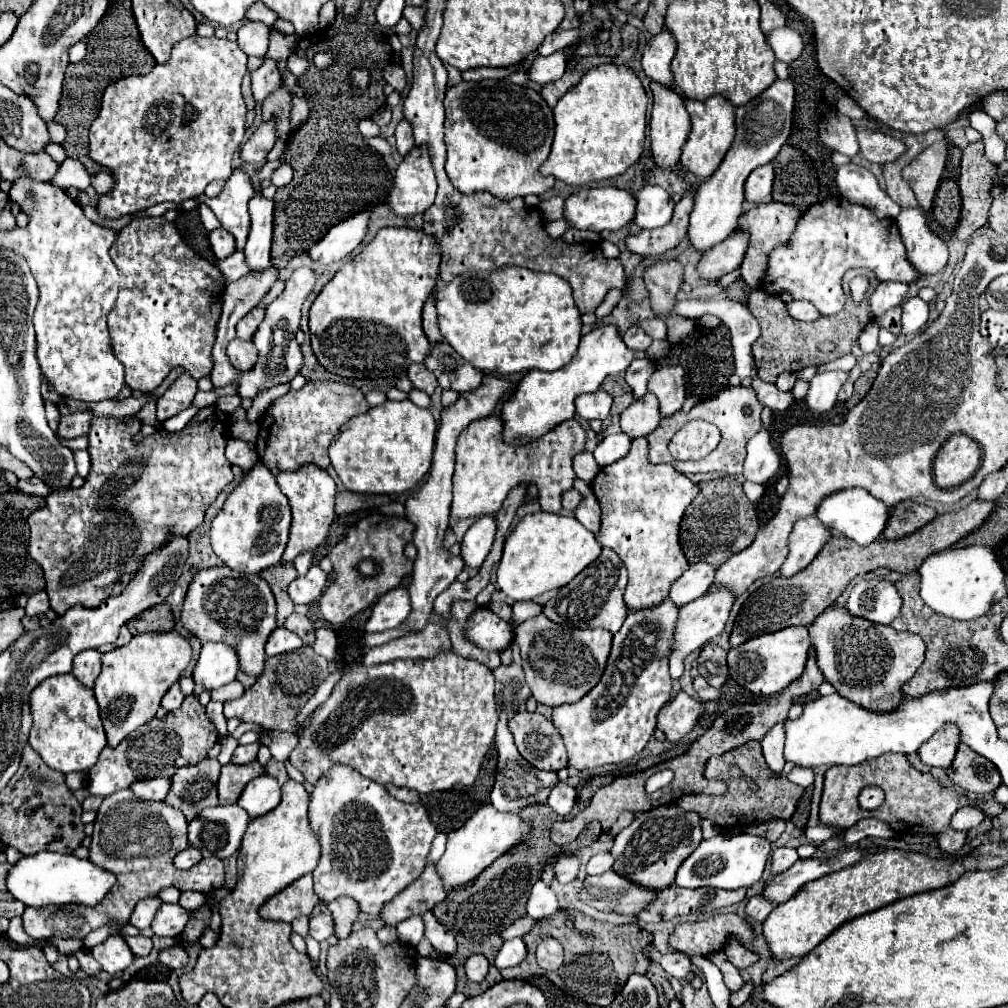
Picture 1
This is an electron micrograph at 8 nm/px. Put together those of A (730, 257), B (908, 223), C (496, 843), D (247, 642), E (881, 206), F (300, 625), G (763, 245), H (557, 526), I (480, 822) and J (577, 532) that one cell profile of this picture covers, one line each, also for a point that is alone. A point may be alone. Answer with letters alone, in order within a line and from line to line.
A
B
C I
D
E
F
G
H J

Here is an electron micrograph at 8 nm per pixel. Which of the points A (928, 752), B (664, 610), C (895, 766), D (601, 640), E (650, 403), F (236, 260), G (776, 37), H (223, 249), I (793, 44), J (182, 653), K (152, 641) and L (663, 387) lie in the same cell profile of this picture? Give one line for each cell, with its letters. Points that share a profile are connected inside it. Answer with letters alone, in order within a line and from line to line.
A
B
C
D
E
F
G I
H
J K
L

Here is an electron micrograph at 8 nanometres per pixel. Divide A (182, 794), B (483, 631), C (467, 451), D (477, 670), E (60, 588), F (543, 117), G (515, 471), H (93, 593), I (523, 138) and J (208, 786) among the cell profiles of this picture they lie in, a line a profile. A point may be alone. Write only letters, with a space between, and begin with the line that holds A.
A J
B
C G
D
E H
F I

